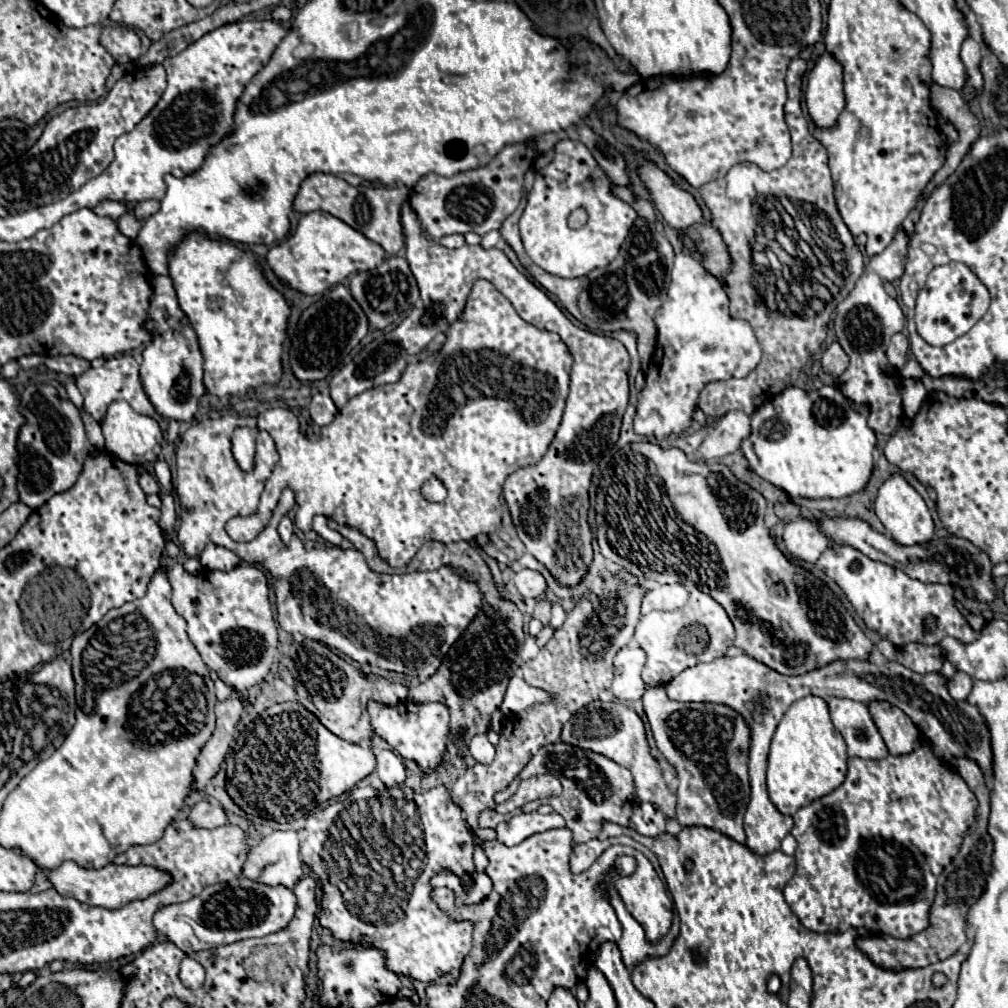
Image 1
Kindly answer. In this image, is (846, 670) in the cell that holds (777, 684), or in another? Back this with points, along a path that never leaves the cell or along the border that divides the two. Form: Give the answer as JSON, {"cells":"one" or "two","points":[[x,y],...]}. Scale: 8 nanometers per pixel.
{"cells":"one","points":[[781,680],[791,680],[810,675]]}

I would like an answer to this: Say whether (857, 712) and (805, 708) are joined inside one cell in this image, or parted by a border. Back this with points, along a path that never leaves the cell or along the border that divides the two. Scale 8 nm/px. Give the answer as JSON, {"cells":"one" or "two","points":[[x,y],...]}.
{"cells":"two","points":[[825,698],[832,723],[846,742],[849,758]]}

